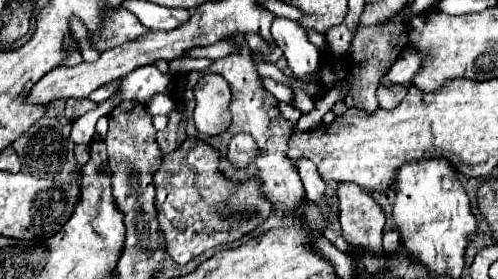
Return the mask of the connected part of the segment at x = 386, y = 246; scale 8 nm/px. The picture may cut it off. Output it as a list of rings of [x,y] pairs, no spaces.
[[[389,230],[383,234],[383,250],[385,254],[397,254],[397,248],[399,248],[399,232],[395,230]]]

